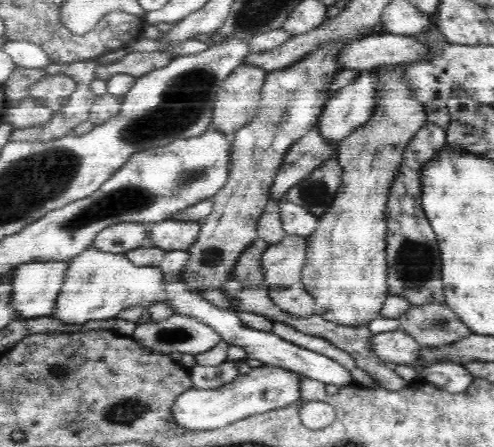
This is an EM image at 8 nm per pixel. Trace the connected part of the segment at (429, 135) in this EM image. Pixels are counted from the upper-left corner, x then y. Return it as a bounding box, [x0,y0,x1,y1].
[385,123,445,306]

